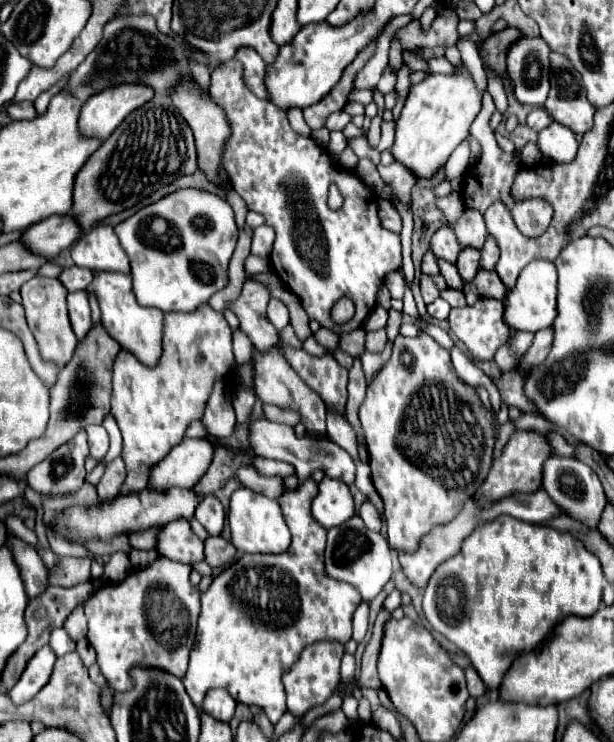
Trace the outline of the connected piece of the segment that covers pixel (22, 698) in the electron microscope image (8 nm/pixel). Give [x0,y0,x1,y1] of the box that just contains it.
[11,646,55,706]

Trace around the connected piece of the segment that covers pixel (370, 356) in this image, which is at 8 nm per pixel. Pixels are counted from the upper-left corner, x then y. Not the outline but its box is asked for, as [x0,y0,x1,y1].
[361,344,391,380]

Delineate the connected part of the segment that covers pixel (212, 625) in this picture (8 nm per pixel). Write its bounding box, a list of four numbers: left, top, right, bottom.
[183,484,361,724]

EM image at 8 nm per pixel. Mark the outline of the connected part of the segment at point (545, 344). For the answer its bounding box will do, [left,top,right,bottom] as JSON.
[521,328,553,372]

